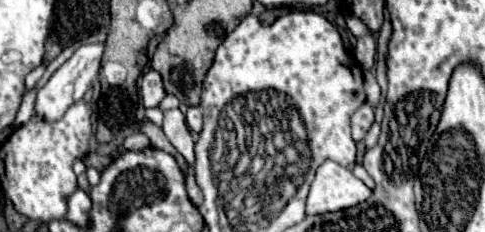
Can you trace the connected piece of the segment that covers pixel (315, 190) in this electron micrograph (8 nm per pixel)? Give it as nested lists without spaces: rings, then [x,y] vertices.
[[[325,161],[311,183],[307,195],[307,213],[319,215],[329,211],[341,211],[365,201],[371,195],[371,189],[353,175],[351,169]]]

